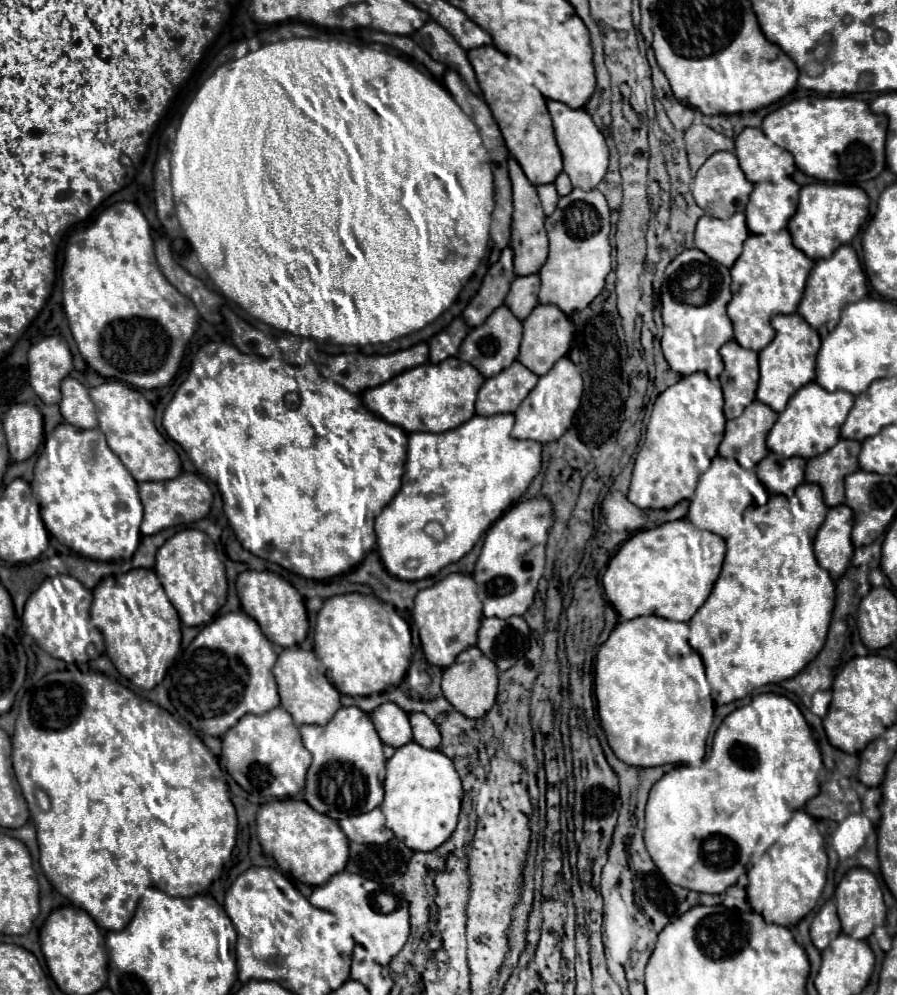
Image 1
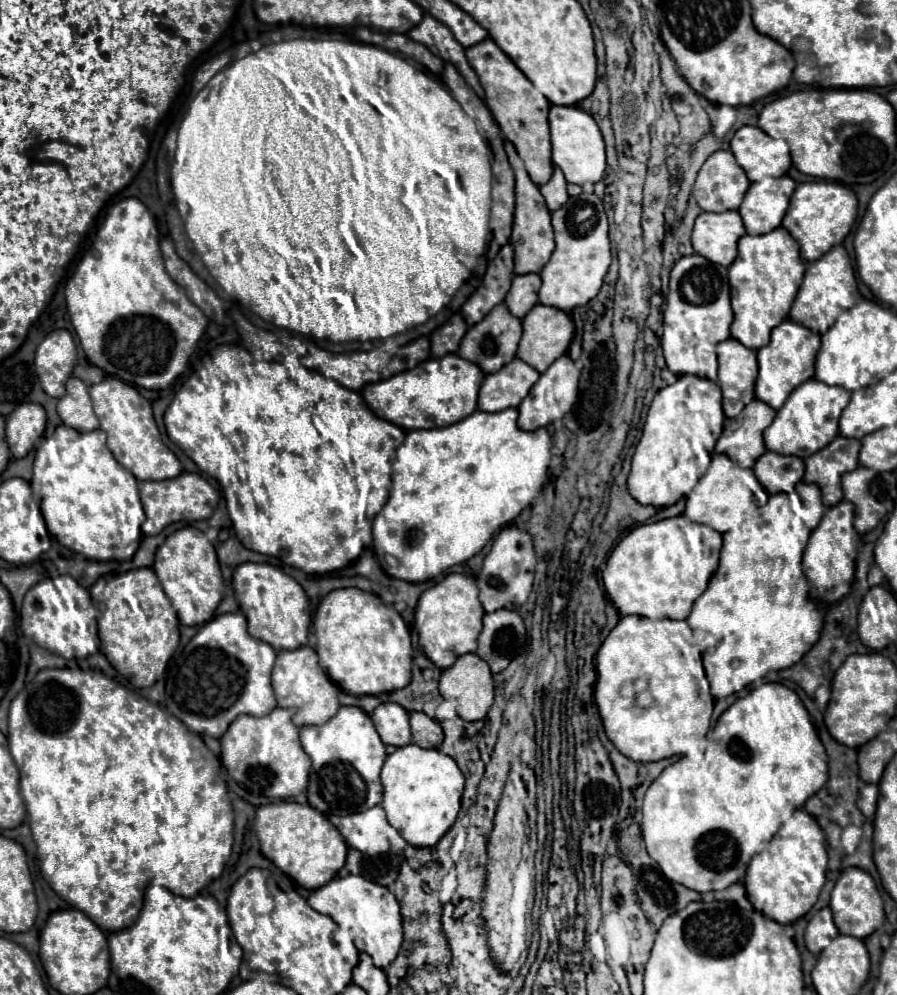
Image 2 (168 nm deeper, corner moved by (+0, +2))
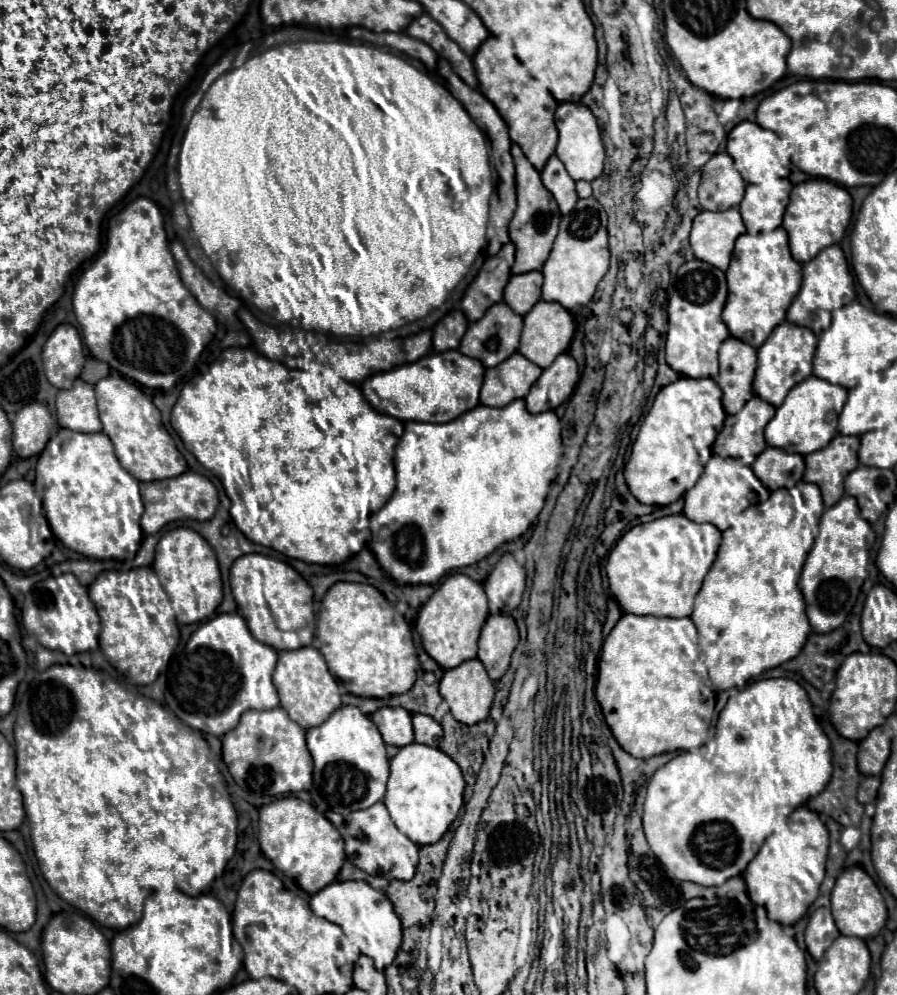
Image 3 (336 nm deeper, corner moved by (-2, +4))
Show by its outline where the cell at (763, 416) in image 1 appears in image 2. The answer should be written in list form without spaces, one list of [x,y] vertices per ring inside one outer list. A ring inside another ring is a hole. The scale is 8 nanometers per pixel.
[[[752,399],[738,417],[726,419],[722,437],[717,440],[713,454],[726,455],[740,467],[752,467],[766,451],[762,433],[774,421],[776,411],[764,401]]]

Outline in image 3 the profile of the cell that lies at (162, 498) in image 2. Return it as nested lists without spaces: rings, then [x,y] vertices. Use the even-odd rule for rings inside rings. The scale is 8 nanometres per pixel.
[[[186,471],[178,477],[164,479],[164,481],[152,481],[152,483],[140,483],[140,495],[144,501],[144,515],[142,515],[142,531],[144,533],[156,533],[170,521],[182,521],[182,519],[196,519],[206,521],[212,519],[216,507],[218,507],[218,491],[212,485],[212,481],[200,473]]]

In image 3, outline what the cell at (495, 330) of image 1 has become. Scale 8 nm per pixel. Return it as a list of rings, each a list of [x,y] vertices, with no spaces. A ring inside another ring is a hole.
[[[500,301],[500,303],[494,303],[482,319],[474,321],[468,327],[466,335],[460,341],[460,353],[478,359],[480,363],[484,363],[484,367],[496,367],[504,359],[516,353],[520,343],[520,333],[522,333],[522,317],[516,315],[504,301]]]

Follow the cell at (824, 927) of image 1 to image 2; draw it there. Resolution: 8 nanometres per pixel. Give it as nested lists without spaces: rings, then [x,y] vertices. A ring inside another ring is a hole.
[[[830,907],[820,909],[808,923],[804,939],[806,939],[806,949],[818,957],[822,953],[822,949],[826,949],[826,945],[830,945],[830,941],[838,935],[838,929],[832,921],[832,911]]]

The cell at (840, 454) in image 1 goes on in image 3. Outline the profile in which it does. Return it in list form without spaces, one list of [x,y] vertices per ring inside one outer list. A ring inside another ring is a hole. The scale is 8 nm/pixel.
[[[836,435],[824,449],[804,457],[804,481],[820,487],[826,507],[832,507],[844,495],[842,483],[844,477],[858,467],[858,449],[860,437]]]

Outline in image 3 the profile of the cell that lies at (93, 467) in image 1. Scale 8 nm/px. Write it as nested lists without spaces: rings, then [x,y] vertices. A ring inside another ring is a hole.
[[[60,429],[50,441],[48,447],[38,457],[36,463],[36,481],[42,485],[42,507],[44,515],[52,527],[52,533],[72,551],[90,557],[90,559],[134,559],[144,533],[140,529],[140,515],[144,511],[138,479],[130,475],[116,459],[112,441],[106,433],[76,433],[70,429]]]

